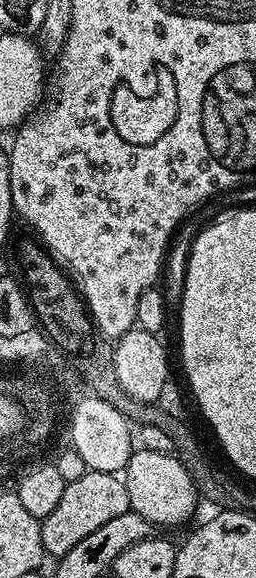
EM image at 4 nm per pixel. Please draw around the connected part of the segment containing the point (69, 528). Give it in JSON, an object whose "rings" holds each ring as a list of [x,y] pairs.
{"rings":[[[91,471],[84,473],[82,479],[74,479],[65,484],[58,507],[54,507],[54,511],[50,511],[50,515],[46,515],[40,521],[45,554],[52,559],[64,557],[66,551],[82,543],[86,535],[98,531],[98,527],[103,527],[105,523],[110,523],[110,519],[126,512],[129,512],[128,492],[117,474]]]}

